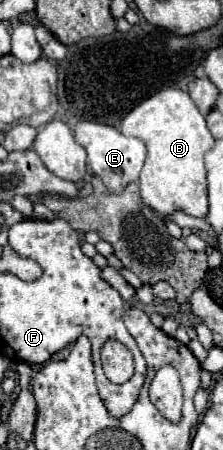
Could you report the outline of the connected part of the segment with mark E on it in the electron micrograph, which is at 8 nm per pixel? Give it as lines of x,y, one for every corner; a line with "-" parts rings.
85,120
75,126
75,142
85,148
87,162
89,162
93,174
97,174
105,182
109,192
121,194
127,184
137,182
139,172
145,162
145,152
147,152
145,144
139,138
129,138
129,136
123,136
113,126

